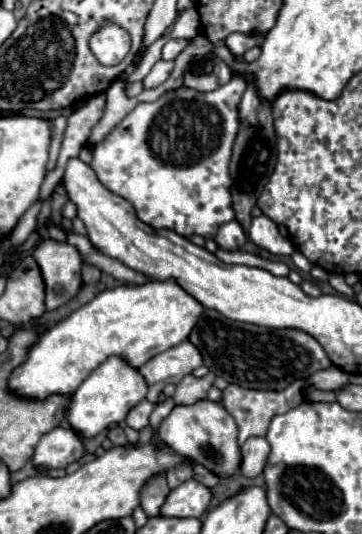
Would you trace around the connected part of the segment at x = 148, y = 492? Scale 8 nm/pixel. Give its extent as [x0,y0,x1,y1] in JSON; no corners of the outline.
[141,476,169,518]

